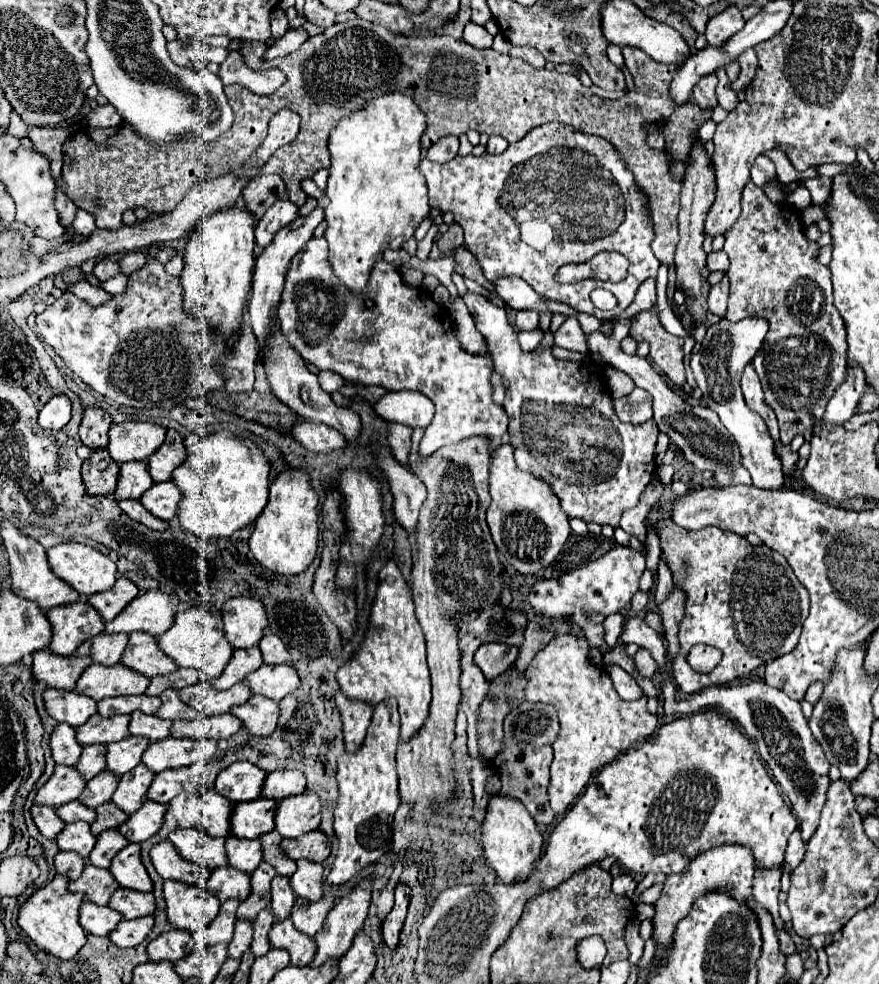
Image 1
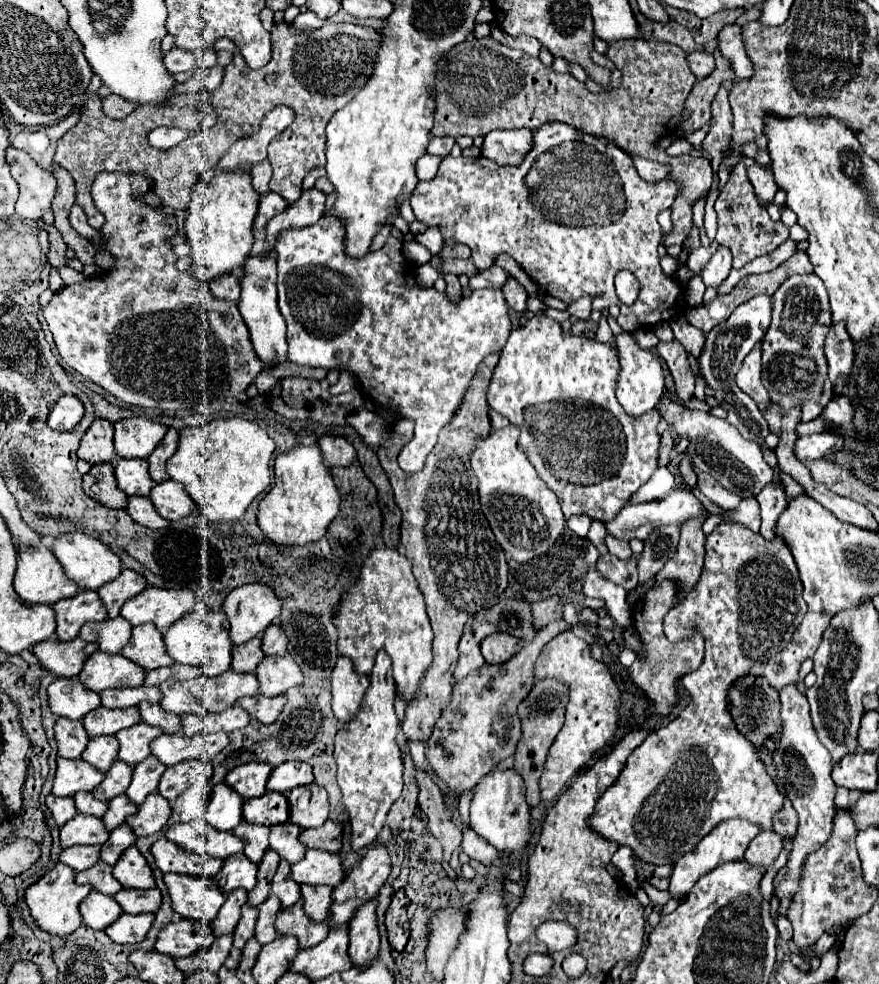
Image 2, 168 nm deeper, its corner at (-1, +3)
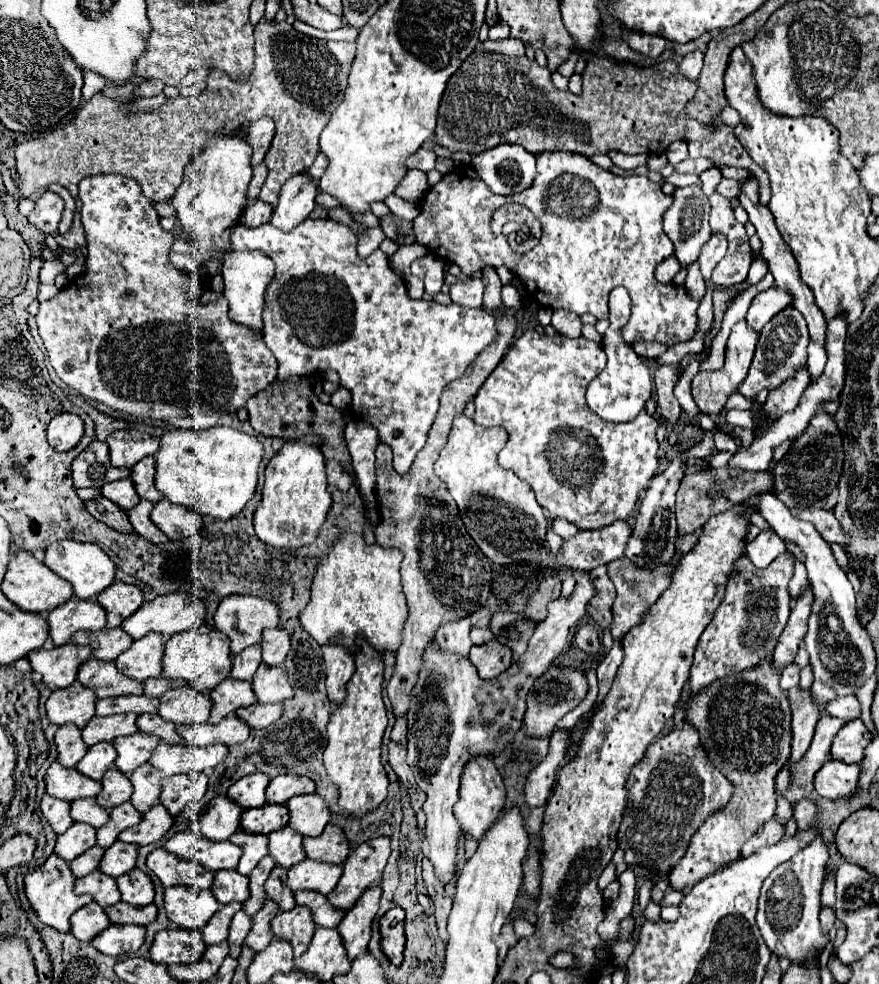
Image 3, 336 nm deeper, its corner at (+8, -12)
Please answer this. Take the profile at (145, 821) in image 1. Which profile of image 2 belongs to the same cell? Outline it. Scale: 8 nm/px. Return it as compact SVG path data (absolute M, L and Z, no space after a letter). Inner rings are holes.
M151 793L143 805L139 805L137 813L127 817L127 825L133 829L135 837L149 837L153 833L159 833L167 819L169 819L171 807L169 801L163 799L159 793Z

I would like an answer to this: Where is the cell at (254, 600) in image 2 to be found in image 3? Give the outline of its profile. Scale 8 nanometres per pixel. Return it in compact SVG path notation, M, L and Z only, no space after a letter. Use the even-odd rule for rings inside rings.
M232 594L220 602L214 622L232 640L230 652L238 654L252 644L260 644L264 628L278 626L278 604L258 596Z

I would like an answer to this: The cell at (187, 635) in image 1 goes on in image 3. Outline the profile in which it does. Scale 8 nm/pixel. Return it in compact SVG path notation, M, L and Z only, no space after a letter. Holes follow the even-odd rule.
M198 629L186 630L180 634L174 634L168 638L164 648L164 676L166 678L182 678L188 684L192 684L196 690L212 690L218 682L228 678L232 670L230 660L230 638L226 638L222 632L212 630L208 634Z

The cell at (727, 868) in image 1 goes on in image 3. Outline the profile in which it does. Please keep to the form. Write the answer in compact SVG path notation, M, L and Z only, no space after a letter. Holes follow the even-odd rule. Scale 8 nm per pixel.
M772 664L724 676L698 694L682 698L684 722L700 732L708 760L734 782L734 796L722 812L714 812L690 838L686 854L670 870L670 886L686 892L722 864L740 856L742 844L776 812L774 780L790 756L790 702L780 688L780 672Z

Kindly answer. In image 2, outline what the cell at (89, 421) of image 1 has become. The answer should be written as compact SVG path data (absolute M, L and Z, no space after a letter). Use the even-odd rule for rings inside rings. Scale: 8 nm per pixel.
M95 419L83 435L77 455L87 459L91 465L113 461L113 425L107 419Z

